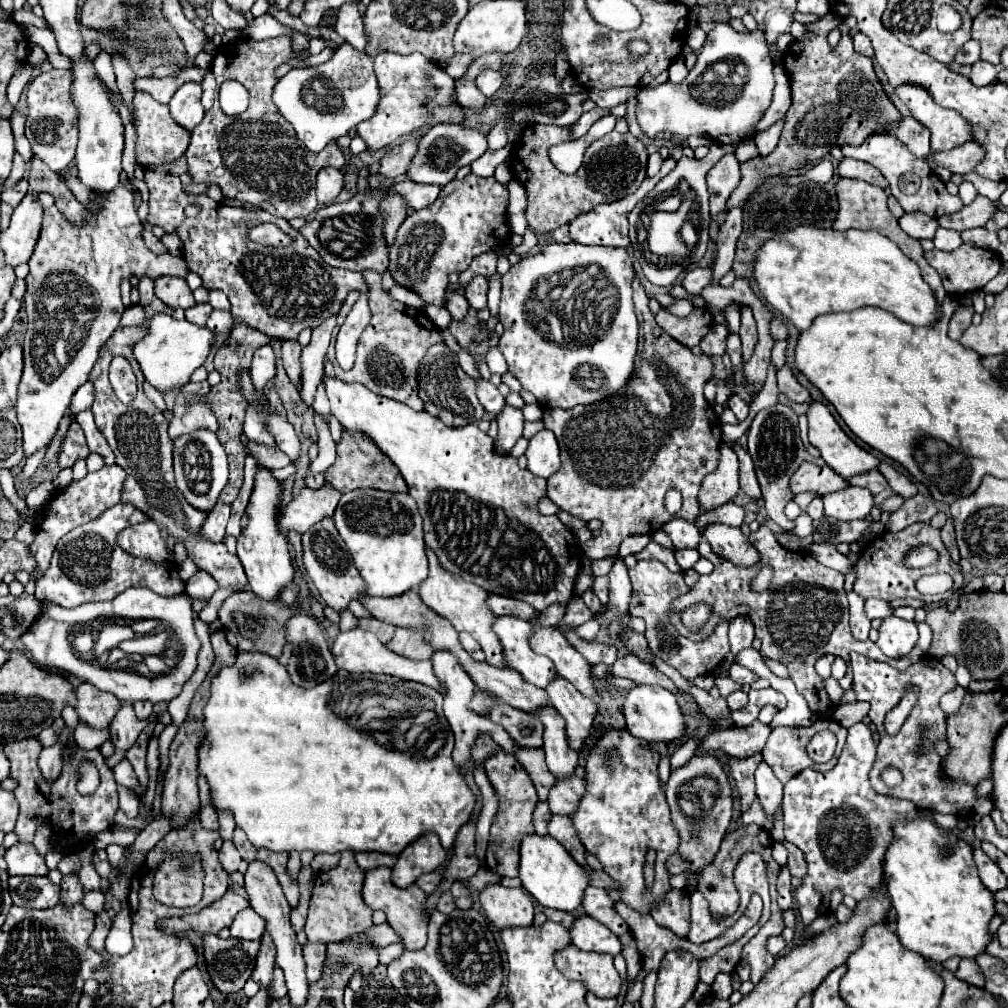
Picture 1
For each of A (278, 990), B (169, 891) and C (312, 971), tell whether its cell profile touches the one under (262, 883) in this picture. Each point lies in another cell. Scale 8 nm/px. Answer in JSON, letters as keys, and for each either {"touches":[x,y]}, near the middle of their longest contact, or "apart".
{"A":{"touches":[284,978]},"B":"apart","C":{"touches":[305,966]}}

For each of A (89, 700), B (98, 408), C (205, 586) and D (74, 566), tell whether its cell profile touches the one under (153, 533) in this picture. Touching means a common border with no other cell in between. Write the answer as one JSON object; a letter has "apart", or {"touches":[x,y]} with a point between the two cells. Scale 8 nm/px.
{"A":"apart","B":{"touches":[155,522]},"C":"apart","D":{"touches":[132,554]}}

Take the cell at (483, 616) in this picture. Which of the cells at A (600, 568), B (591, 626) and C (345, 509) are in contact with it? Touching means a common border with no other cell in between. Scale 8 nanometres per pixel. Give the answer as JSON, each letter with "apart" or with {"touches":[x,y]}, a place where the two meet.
{"A":"apart","B":"apart","C":{"touches":[428,567]}}

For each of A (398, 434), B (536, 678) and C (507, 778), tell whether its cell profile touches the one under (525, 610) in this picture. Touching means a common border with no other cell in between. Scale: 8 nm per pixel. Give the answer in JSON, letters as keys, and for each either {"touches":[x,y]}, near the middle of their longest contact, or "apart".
{"A":{"touches":[504,595]},"B":{"touches":[513,615]},"C":"apart"}

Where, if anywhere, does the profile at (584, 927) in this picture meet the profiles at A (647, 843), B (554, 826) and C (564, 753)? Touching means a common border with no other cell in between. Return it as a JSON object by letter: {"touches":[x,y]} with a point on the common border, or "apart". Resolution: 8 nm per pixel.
{"A":"apart","B":"apart","C":"apart"}

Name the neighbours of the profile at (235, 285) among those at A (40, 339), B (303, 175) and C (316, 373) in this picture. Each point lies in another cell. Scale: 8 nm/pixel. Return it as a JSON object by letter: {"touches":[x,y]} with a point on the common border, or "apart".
{"A":{"touches":[185,262]},"B":{"touches":[278,216]},"C":{"touches":[323,321]}}

